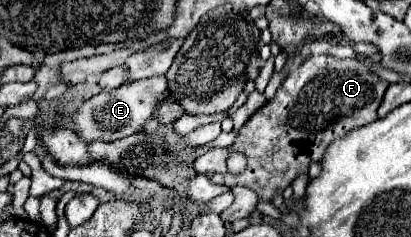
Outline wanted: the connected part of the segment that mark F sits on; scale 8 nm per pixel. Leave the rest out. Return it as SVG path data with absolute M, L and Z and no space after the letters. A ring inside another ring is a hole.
M328 54L310 56L288 74L276 96L248 118L248 122L238 130L238 138L228 148L212 148L198 157L193 167L197 174L224 174L228 188L244 184L252 188L260 200L270 202L278 192L290 186L296 176L308 172L310 162L320 162L332 140L344 136L352 128L374 122L386 88L388 82L382 80L366 62L334 58ZM230 152L246 156L248 164L244 172L228 174Z

